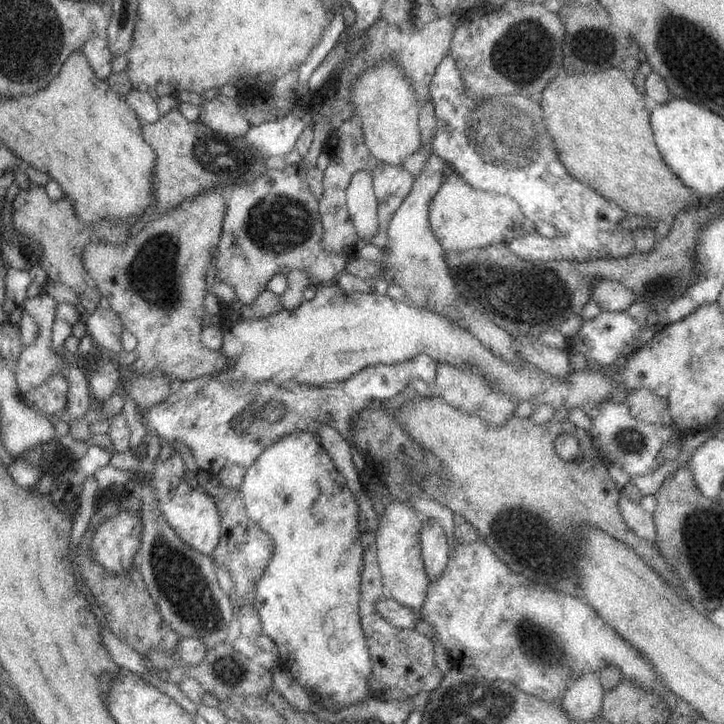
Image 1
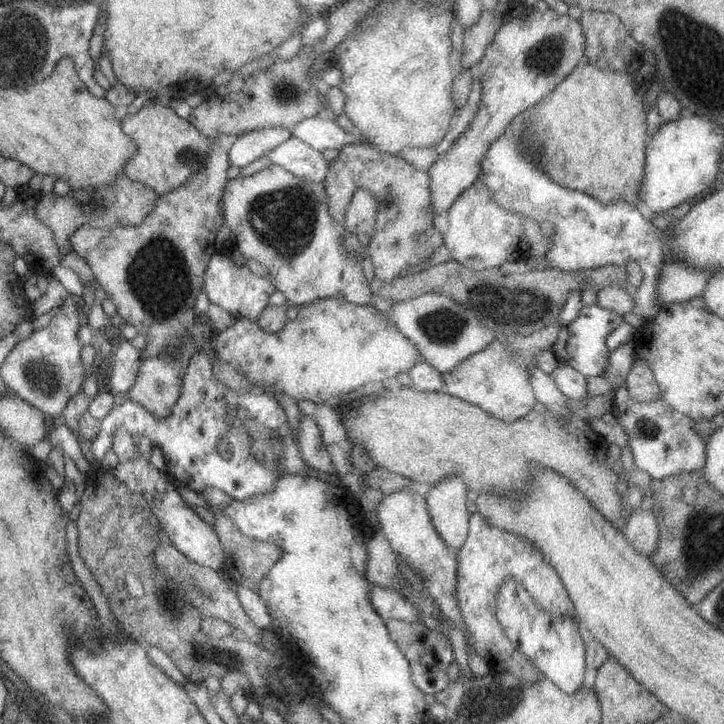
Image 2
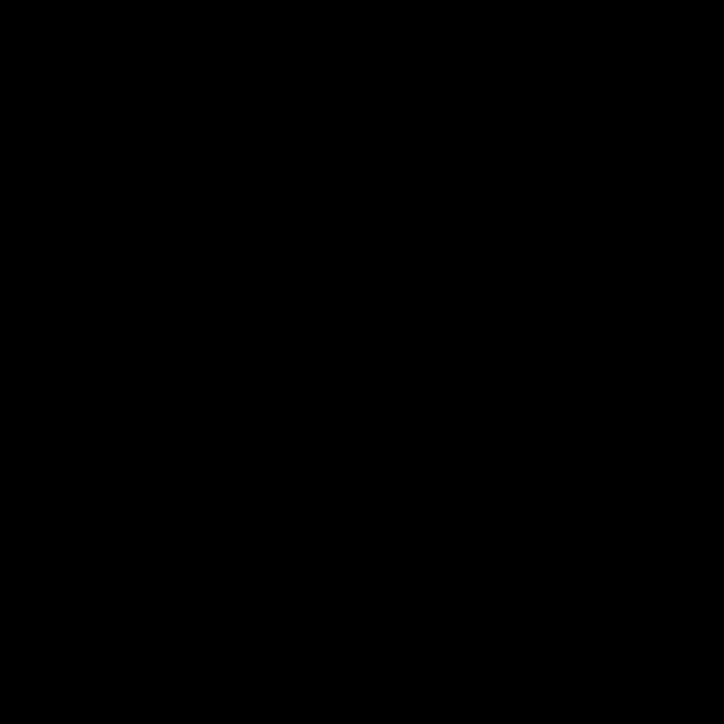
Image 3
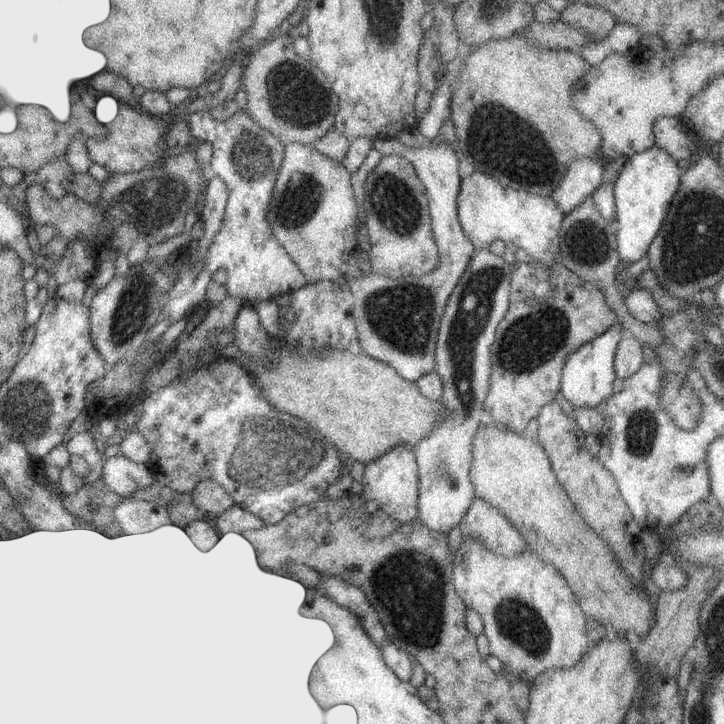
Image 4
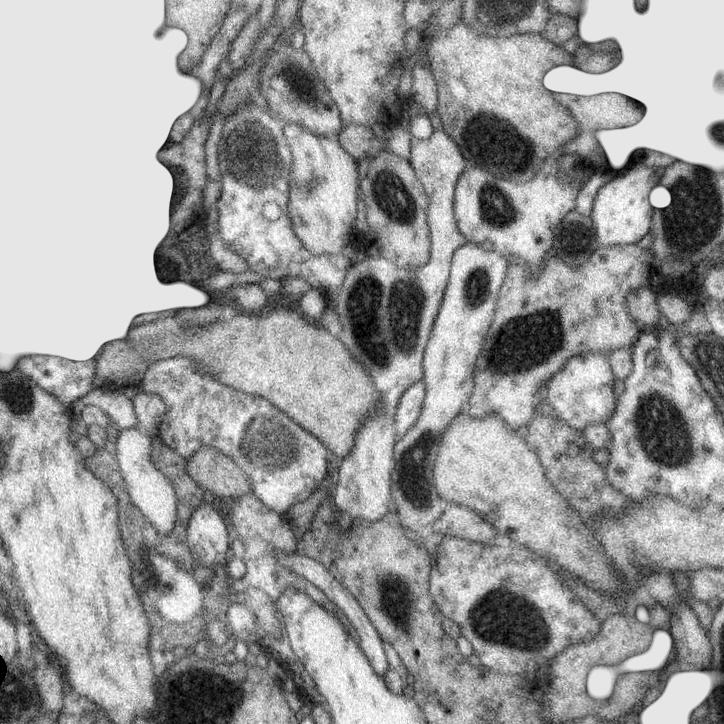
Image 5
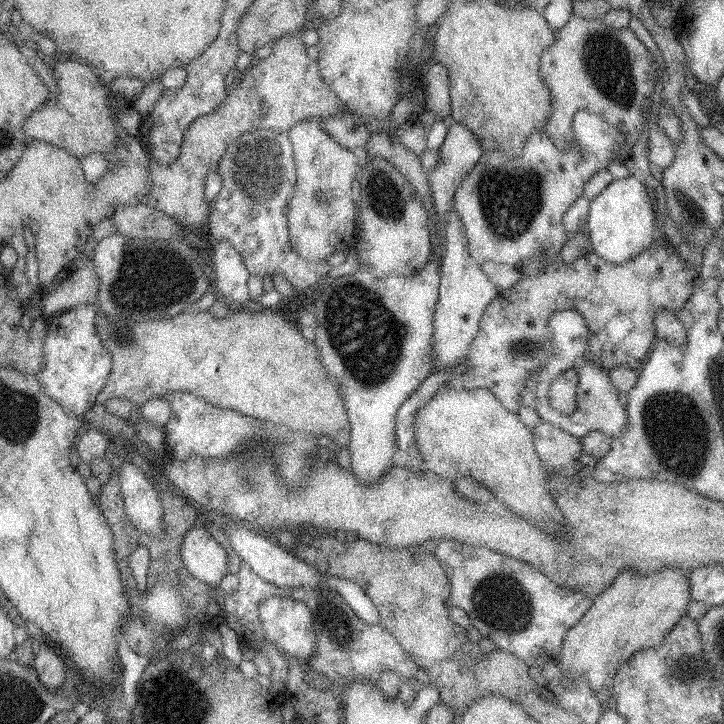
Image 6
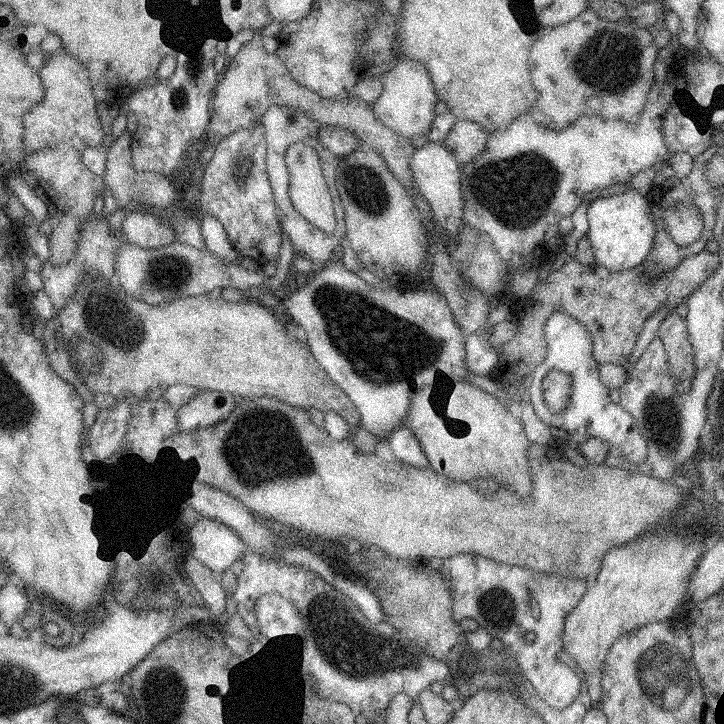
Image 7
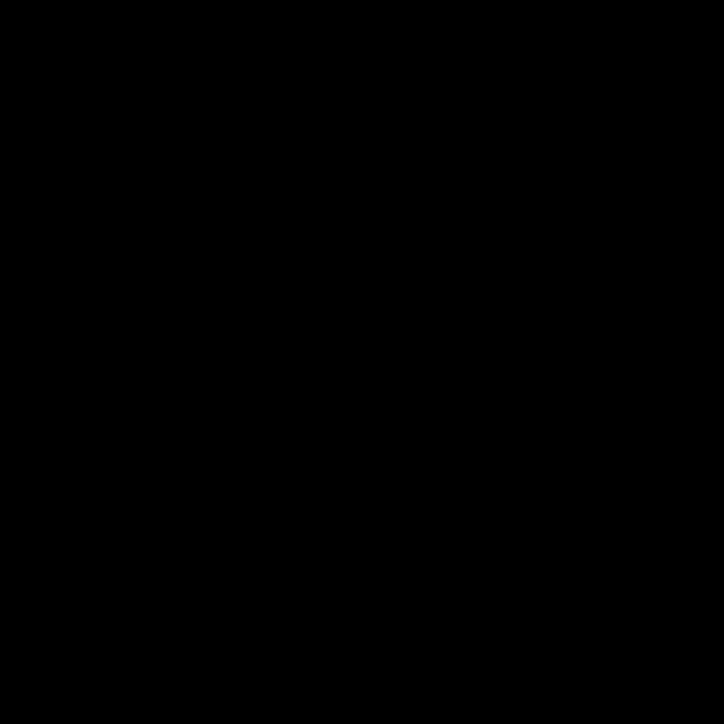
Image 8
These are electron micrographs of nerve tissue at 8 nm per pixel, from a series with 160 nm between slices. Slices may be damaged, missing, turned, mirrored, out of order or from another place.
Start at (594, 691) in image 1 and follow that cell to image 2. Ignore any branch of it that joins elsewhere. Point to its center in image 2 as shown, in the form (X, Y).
(556, 647)

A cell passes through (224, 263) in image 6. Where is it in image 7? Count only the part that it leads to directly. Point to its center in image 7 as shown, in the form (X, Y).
(214, 238)

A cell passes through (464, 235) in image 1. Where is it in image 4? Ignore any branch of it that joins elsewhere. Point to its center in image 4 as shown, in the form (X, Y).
(526, 225)

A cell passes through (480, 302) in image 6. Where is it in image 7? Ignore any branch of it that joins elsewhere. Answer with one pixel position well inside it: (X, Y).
(436, 173)

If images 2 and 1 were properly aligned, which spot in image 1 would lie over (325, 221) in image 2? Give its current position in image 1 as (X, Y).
(324, 214)

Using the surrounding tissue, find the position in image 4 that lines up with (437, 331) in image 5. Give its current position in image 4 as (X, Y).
(446, 331)

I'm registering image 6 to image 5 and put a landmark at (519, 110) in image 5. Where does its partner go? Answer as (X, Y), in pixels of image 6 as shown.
(525, 101)

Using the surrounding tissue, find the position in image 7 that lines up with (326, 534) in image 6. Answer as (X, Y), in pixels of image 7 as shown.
(335, 530)

